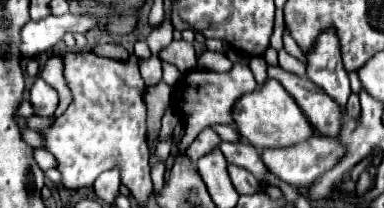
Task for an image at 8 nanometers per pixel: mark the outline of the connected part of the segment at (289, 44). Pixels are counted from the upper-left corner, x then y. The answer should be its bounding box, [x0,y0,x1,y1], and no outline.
[284,27,307,65]

